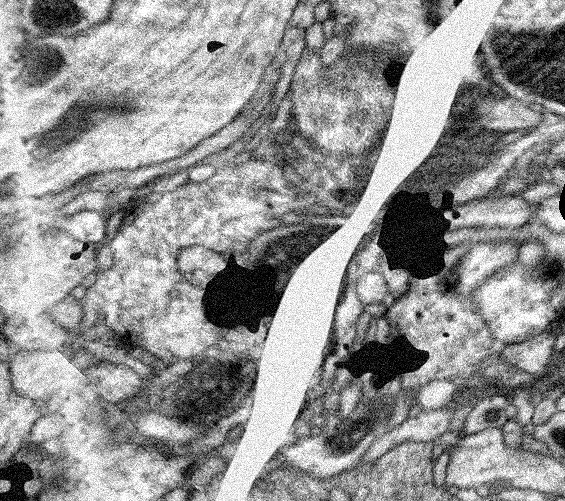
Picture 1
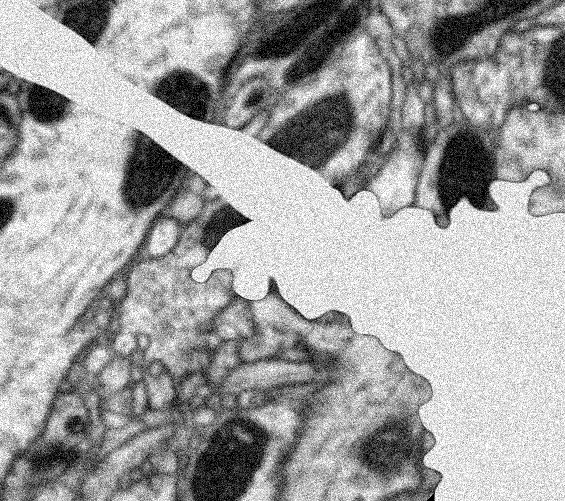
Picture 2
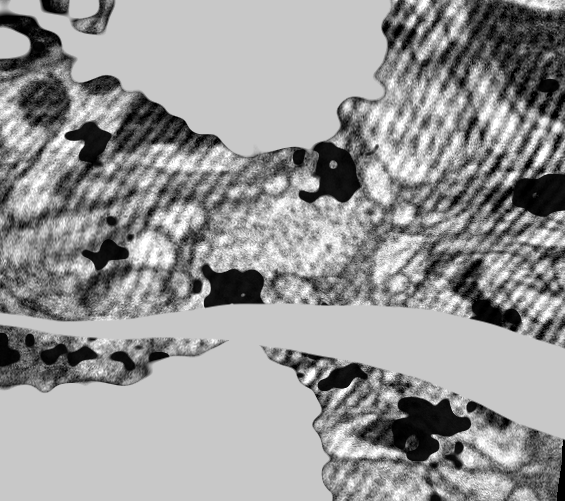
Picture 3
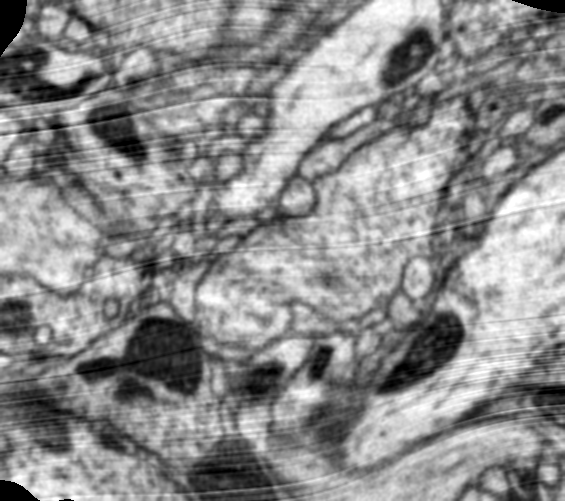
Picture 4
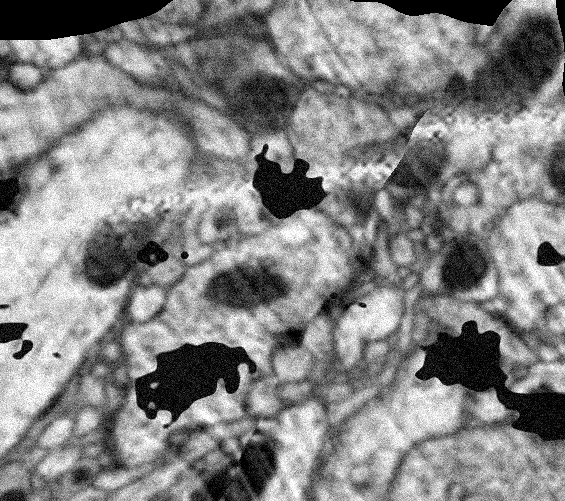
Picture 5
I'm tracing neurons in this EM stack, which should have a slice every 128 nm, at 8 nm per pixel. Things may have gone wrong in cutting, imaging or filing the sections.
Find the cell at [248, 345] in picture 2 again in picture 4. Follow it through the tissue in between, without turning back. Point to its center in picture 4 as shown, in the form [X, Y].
[330, 154]

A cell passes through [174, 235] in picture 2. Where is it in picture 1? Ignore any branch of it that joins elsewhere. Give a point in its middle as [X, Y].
[87, 226]

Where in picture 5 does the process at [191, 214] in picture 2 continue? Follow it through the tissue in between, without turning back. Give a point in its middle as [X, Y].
[167, 271]

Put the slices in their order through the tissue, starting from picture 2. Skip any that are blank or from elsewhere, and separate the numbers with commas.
2, 5, 4, 3, 1

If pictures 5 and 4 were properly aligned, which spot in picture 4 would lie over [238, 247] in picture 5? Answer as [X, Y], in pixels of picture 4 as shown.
[321, 321]

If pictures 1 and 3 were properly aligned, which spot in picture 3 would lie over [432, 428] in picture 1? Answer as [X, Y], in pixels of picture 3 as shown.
[460, 486]

